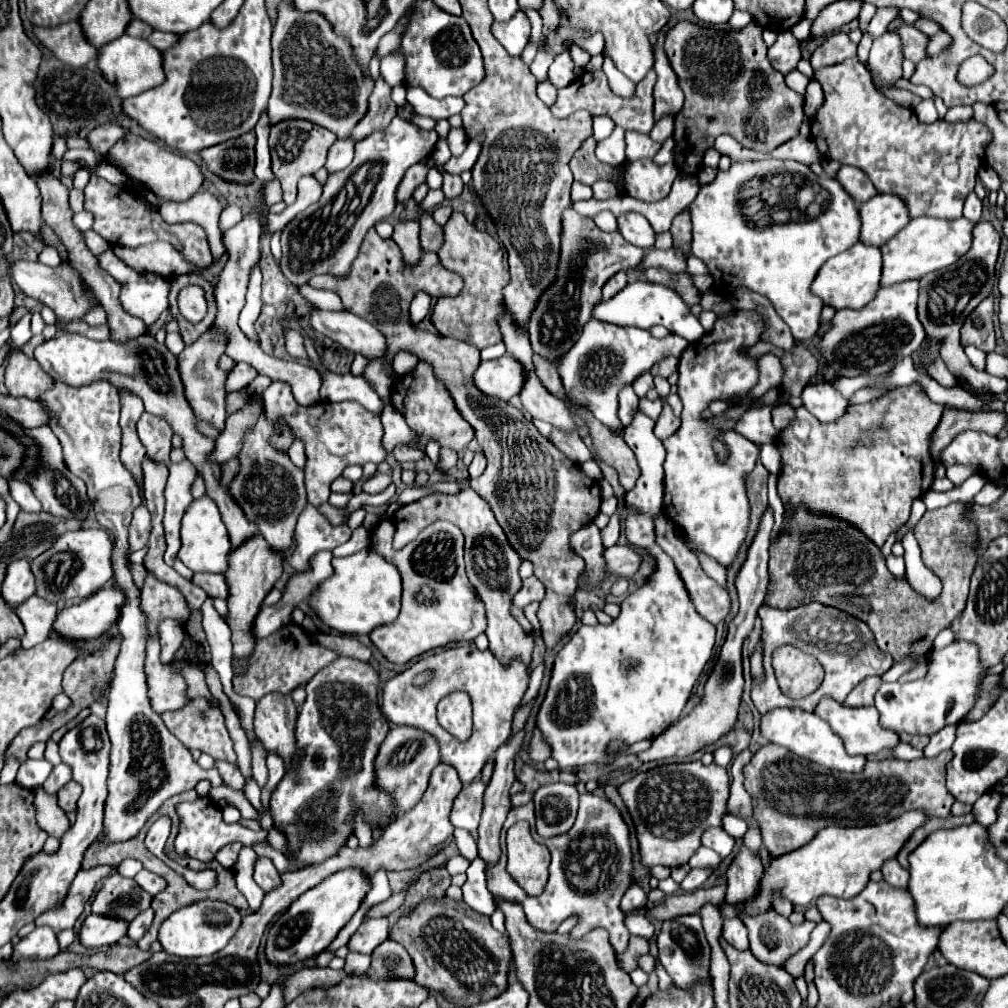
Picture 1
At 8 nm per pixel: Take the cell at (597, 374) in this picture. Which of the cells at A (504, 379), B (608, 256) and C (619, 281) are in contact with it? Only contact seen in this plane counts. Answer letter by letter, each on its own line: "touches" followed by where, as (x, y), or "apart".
A: apart
B: touches (575, 343)
C: apart

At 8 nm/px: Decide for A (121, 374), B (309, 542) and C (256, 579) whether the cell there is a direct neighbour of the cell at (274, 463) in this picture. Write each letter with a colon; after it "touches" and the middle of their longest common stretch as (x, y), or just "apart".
A: touches (242, 509)
B: touches (297, 520)
C: touches (269, 543)

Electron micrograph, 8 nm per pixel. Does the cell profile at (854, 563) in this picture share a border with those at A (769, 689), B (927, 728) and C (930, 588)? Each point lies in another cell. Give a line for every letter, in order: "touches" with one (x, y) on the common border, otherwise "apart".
A: touches (842, 611)
B: touches (916, 678)
C: touches (928, 569)

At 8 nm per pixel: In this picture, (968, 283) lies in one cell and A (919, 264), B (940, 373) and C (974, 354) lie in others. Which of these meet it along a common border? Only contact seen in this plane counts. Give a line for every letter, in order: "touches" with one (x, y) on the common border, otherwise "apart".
A: touches (952, 263)
B: touches (947, 367)
C: touches (971, 361)

